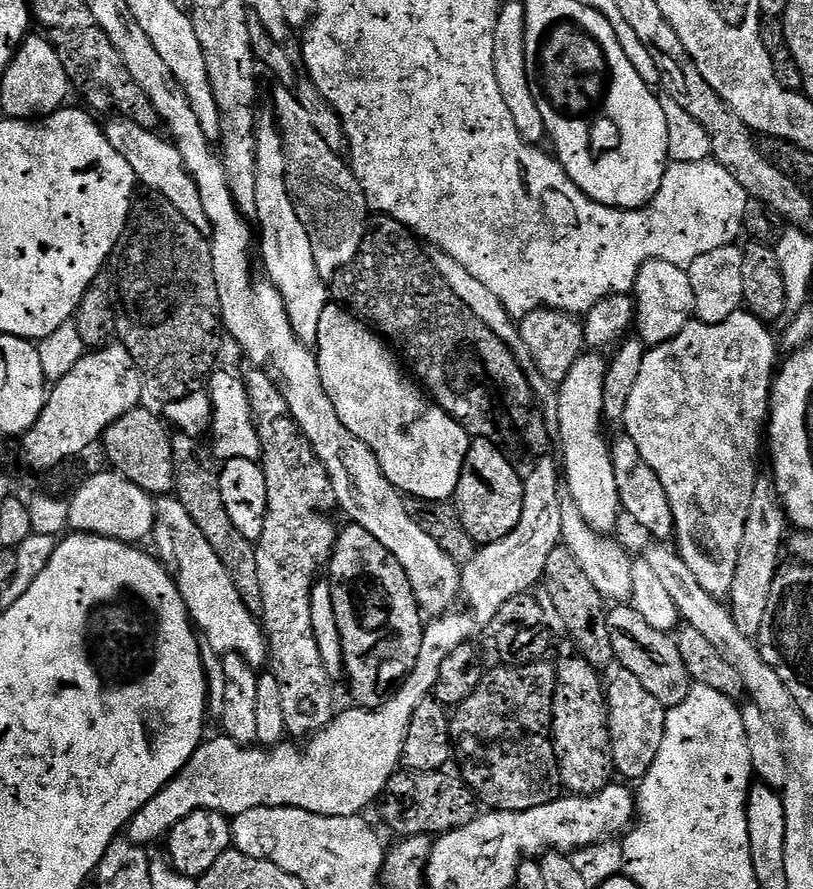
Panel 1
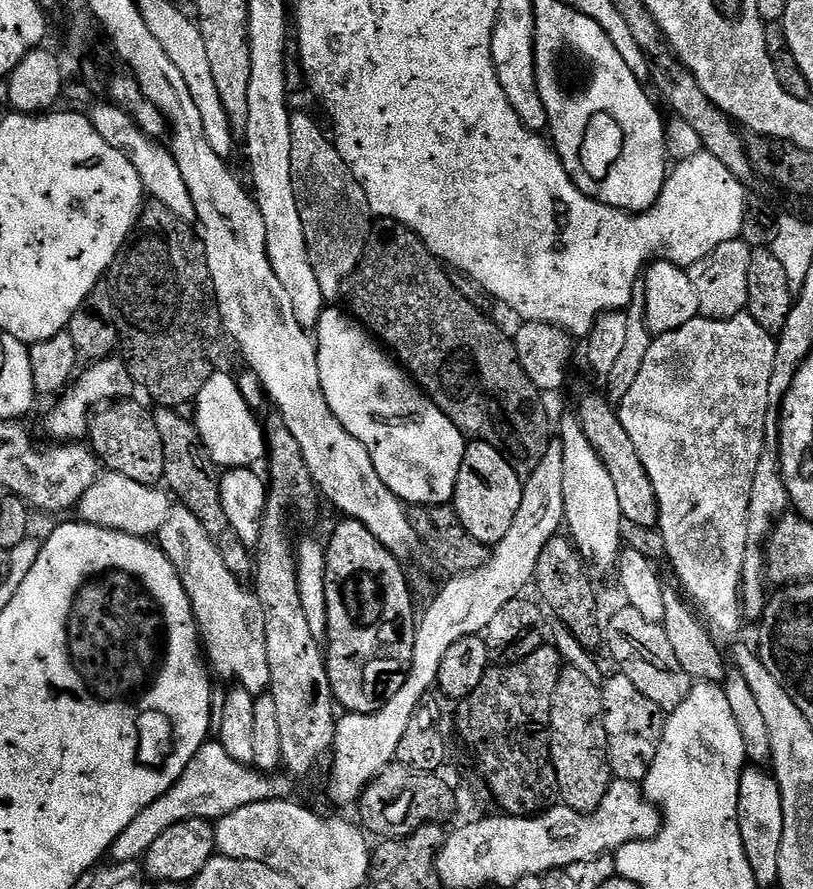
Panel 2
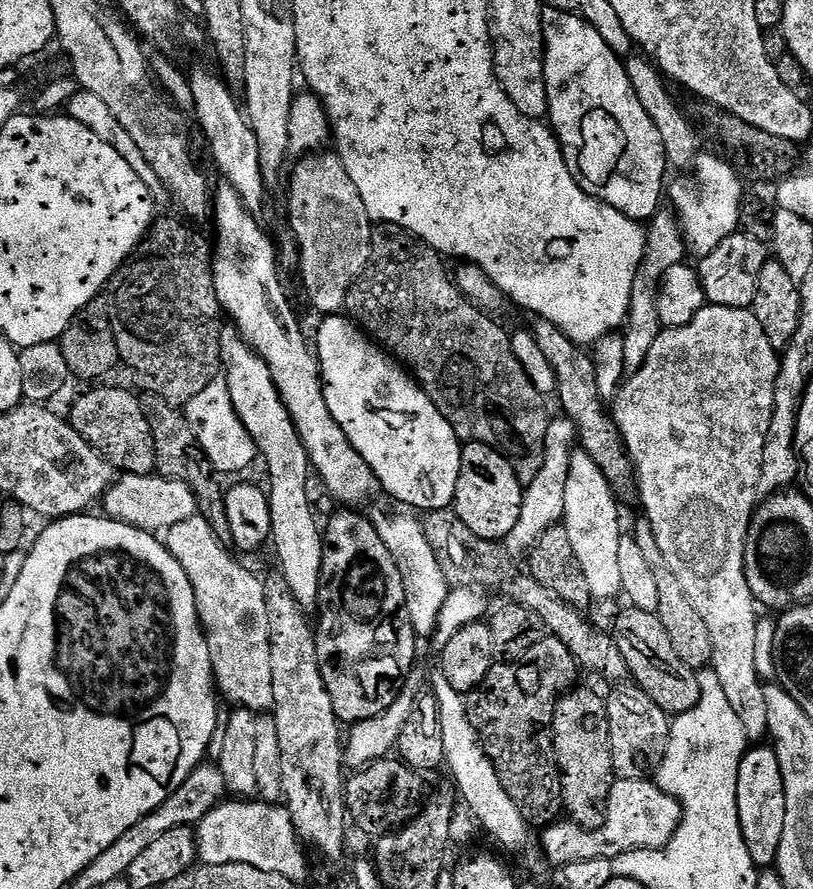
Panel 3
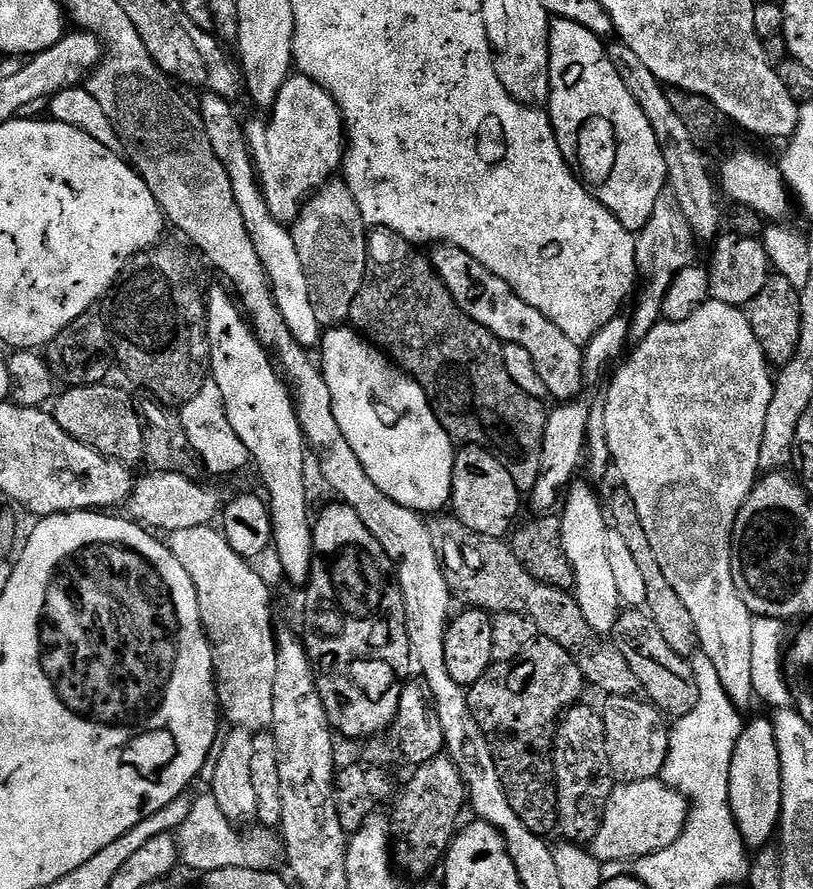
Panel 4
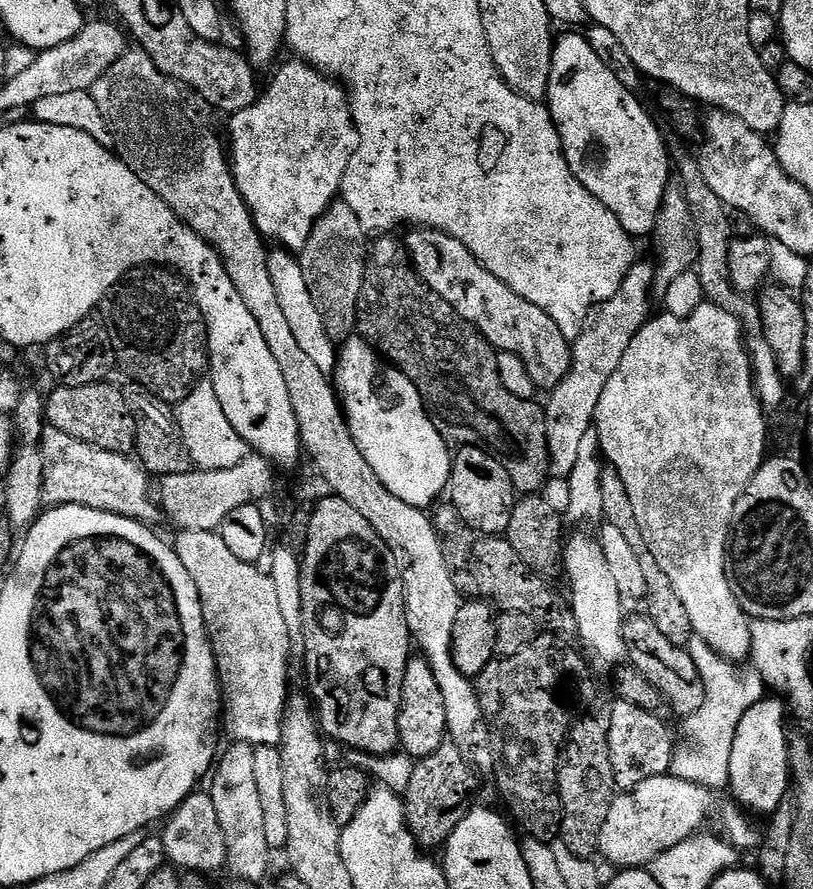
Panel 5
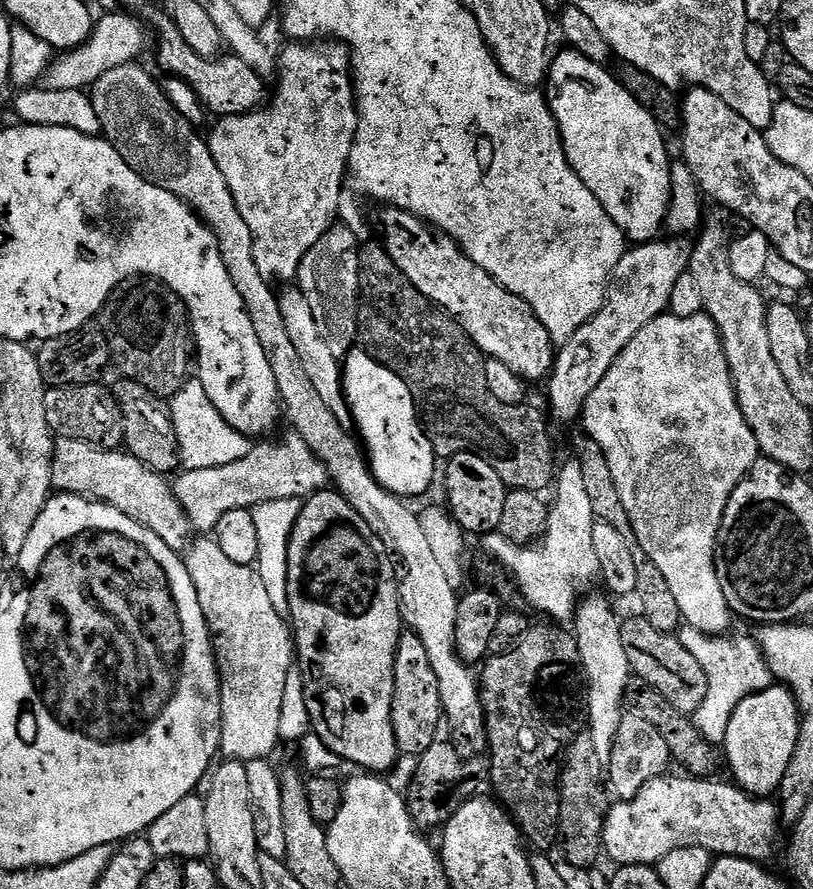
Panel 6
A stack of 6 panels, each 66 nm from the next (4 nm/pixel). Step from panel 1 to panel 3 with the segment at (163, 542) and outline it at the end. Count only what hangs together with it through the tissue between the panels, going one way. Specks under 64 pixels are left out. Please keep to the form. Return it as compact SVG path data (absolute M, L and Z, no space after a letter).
M201 515L194 518L186 518L186 522L178 522L178 526L169 528L166 533L166 543L172 552L172 557L186 570L186 578L190 578L190 586L194 590L194 602L196 603L196 614L200 617L200 626L204 630L204 637L210 650L210 662L212 663L212 675L216 681L216 686L221 697L224 696L236 708L249 708L257 714L264 714L272 708L274 702L274 674L270 666L270 622L266 618L266 594L264 593L264 580L256 577L248 568L243 568L234 557L231 556L229 549L220 544L218 538L211 529L210 523Z

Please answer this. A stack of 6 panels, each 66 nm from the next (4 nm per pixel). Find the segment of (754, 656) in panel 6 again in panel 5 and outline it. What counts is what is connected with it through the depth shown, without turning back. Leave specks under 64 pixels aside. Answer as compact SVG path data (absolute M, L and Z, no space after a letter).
M693 635L686 647L690 658L694 658L694 666L698 666L698 674L704 683L704 697L702 706L683 721L684 741L681 744L679 741L673 751L671 775L700 784L703 788L724 790L728 788L730 750L734 746L738 722L742 722L742 714L746 714L750 706L765 699L766 687L757 672L747 670L740 673L733 661L722 659L706 642L702 642L700 636Z

